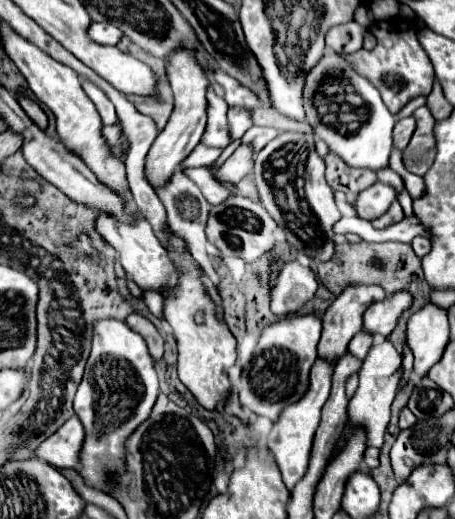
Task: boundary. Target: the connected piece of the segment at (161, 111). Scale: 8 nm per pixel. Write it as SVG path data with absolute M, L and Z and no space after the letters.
M135 102L135 108L141 114L153 118L155 124L157 124L157 130L163 130L165 124L167 124L167 120L169 120L169 116L171 116L171 104L167 104L167 102L161 102L161 104L157 102L157 106L149 106L149 104L143 104L143 102Z

